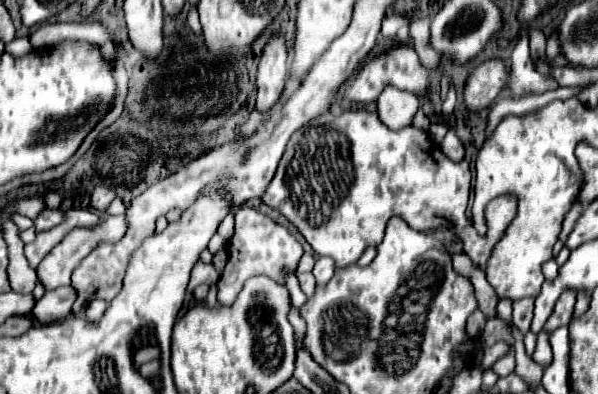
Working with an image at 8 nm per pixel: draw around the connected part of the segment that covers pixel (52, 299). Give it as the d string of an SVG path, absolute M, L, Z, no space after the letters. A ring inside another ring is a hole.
M54 289L54 291L46 291L44 297L40 301L36 301L32 315L42 321L42 323L52 323L58 319L66 317L66 305L72 305L72 301L76 299L76 289Z

